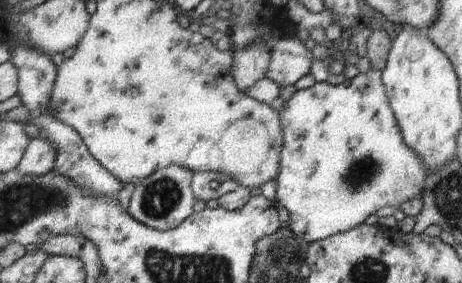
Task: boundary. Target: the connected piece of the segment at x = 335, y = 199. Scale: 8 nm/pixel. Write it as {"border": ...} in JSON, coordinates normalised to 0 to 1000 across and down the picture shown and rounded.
{"border":[[[805,240],[794,258],[773,258],[762,279],[747,279],[729,300],[716,300],[699,286],[682,293],[667,314],[652,314],[623,353],[619,378],[606,399],[606,413],[610,417],[610,463],[615,466],[615,512],[606,611],[597,636],[602,643],[602,717],[626,749],[626,781],[621,784],[626,806],[652,830],[667,859],[697,852],[725,823],[764,809],[773,792],[781,795],[781,784],[790,777],[790,763],[812,756],[825,731],[859,735],[872,710],[885,707],[913,675],[924,608],[918,601],[909,558],[900,555],[898,541],[881,523],[866,488],[861,435],[853,417],[851,392],[844,385],[842,350],[825,279],[825,254],[816,244]]]}

